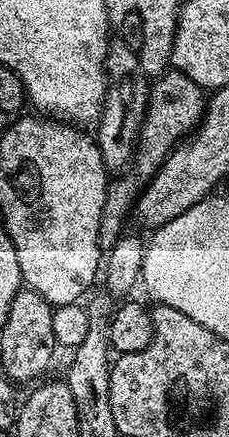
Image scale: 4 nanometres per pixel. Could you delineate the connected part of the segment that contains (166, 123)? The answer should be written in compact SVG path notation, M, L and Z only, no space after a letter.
M167 71L151 84L150 98L146 104L146 118L143 119L142 130L138 133L138 144L134 150L132 168L115 176L118 178L115 181L113 178L106 187L104 211L100 215L99 230L96 231L99 250L110 250L118 242L118 238L123 236L122 220L129 213L131 216L132 206L137 202L138 194L164 163L167 155L180 144L187 134L197 129L207 104L208 97L204 90L183 73Z

